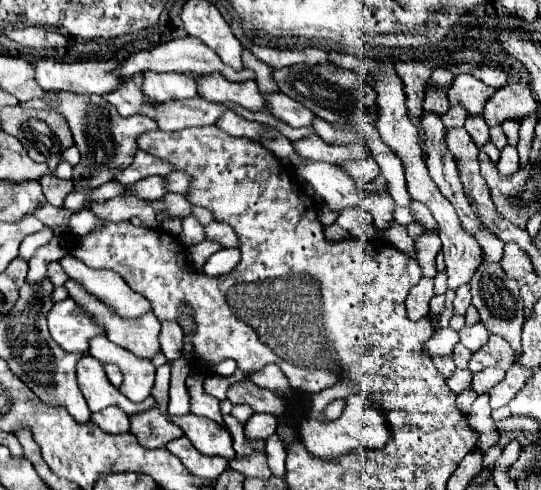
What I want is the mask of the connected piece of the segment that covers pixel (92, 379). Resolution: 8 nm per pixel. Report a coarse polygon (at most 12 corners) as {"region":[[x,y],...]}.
{"region":[[92,355],[78,359],[78,385],[90,407],[120,405],[128,415],[152,409],[154,397],[128,401]]}

